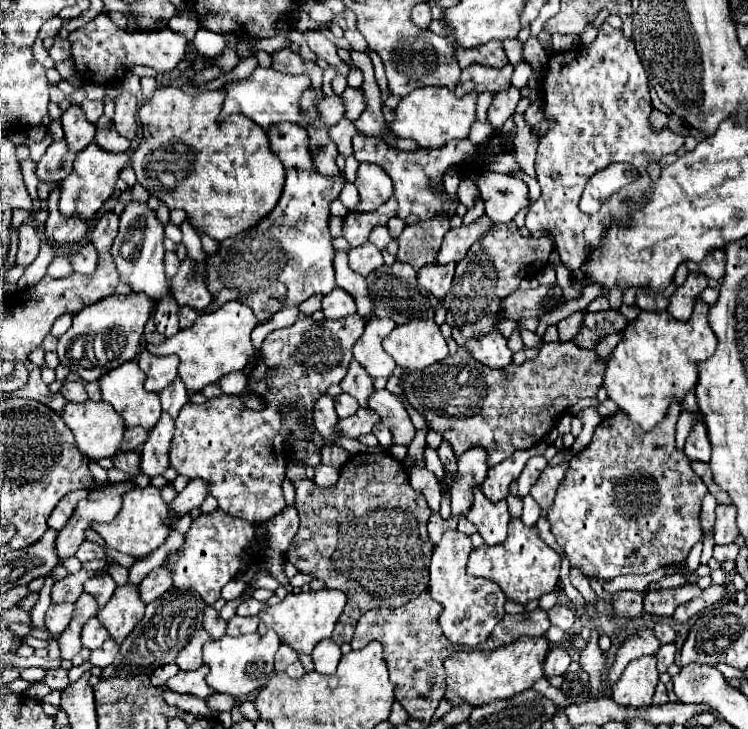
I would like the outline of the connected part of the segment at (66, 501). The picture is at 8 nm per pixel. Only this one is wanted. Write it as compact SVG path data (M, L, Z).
M82 489L82 491L74 491L74 493L68 493L68 495L56 505L56 509L52 511L52 515L48 517L48 527L60 531L60 529L66 525L66 521L70 519L70 515L74 513L78 501L84 499L86 495L88 495L86 489Z

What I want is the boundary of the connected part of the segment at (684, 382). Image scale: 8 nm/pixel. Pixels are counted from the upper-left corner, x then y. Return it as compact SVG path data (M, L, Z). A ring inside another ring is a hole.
M700 299L696 303L696 311L692 313L692 317L686 323L670 317L668 311L662 311L662 313L642 311L634 323L628 323L628 327L622 331L622 335L624 335L624 339L616 345L612 357L606 365L604 389L606 389L608 399L612 399L628 415L630 421L638 423L642 427L642 431L650 431L654 425L658 425L662 421L662 417L666 415L672 401L682 403L686 393L690 393L696 387L698 363L706 361L708 357L714 355L716 337L708 325L706 305Z

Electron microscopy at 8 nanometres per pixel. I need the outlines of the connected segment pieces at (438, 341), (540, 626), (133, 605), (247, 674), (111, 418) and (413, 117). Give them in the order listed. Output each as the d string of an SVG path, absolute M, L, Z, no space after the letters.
M414 319L396 325L382 345L384 351L394 357L396 365L406 373L422 371L448 355L440 327L432 319Z
M534 609L532 613L522 613L522 615L504 615L502 621L494 629L496 637L496 649L514 643L518 637L542 637L550 627L550 619L546 611Z
M130 583L118 587L108 605L98 611L98 619L110 633L110 639L116 643L122 643L142 617L144 603L138 597L138 589Z
M268 631L266 635L258 633L240 635L240 637L226 635L218 641L210 641L204 645L204 665L208 665L210 669L206 675L206 683L218 693L242 699L252 691L262 689L270 681L270 675L274 673L274 655L278 647L280 639L274 631Z
M86 399L84 403L66 403L64 409L60 411L60 417L66 421L68 429L72 431L82 455L86 455L88 459L102 459L102 457L116 455L116 451L122 443L124 425L122 425L122 417L118 417L118 413L114 413L114 409L110 409L110 405L106 405L104 401L94 403L90 399Z
M424 87L406 95L394 109L396 119L388 125L390 131L402 139L418 143L418 147L442 147L452 139L466 139L470 125L476 121L476 93L458 99L454 91L440 87Z

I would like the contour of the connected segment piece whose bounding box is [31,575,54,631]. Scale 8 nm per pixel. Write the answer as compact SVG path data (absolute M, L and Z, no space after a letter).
M51 575L47 576L44 582L44 586L39 592L39 599L35 604L35 606L31 609L32 624L44 631L47 631L44 623L44 617L46 611L51 605L50 594L53 585L54 585L53 577Z

